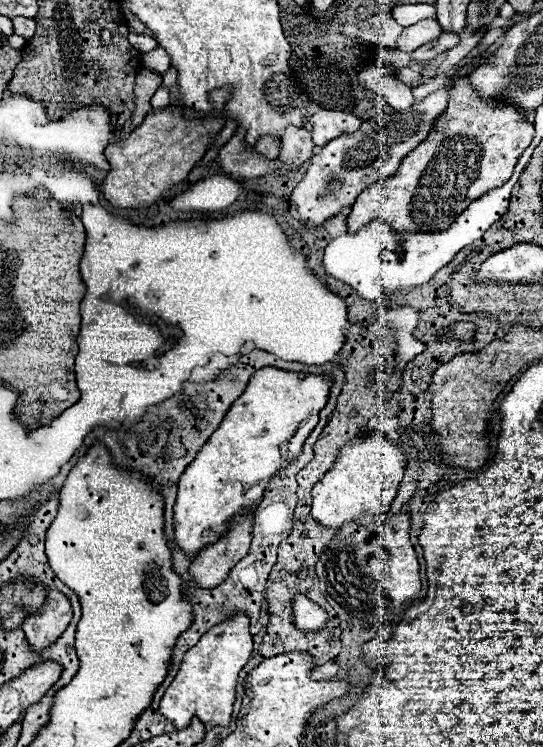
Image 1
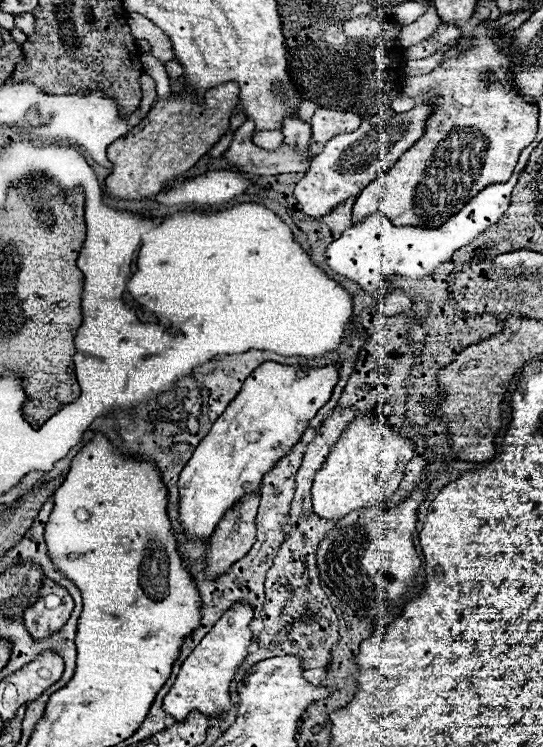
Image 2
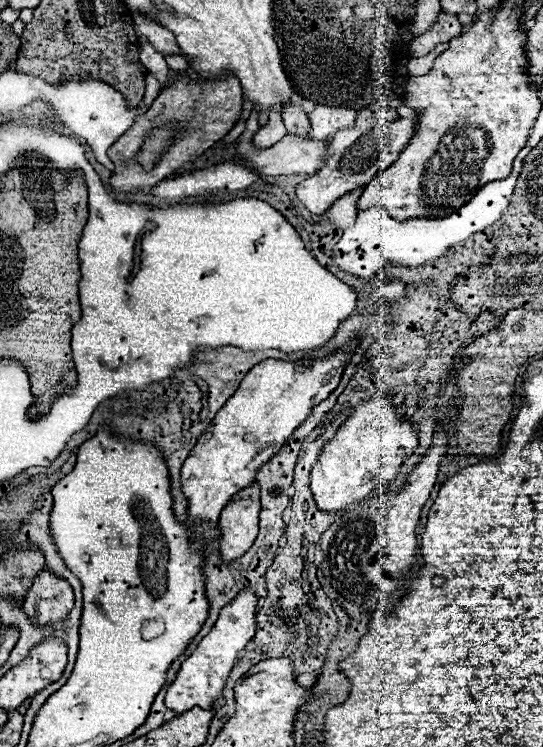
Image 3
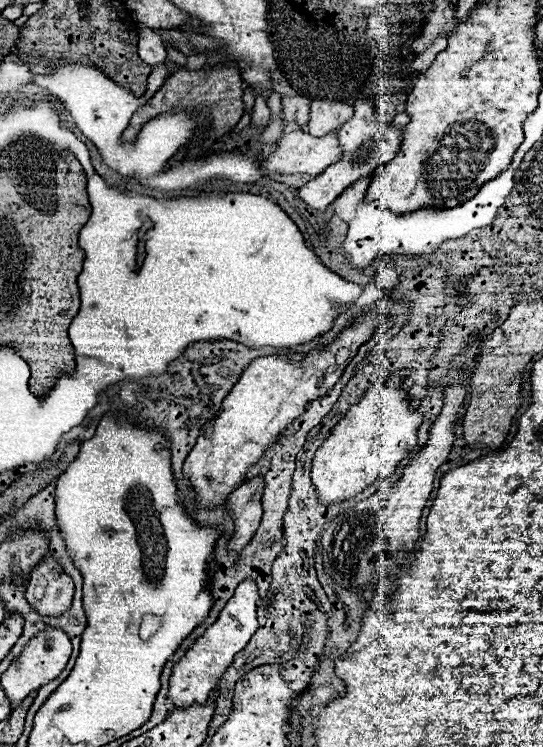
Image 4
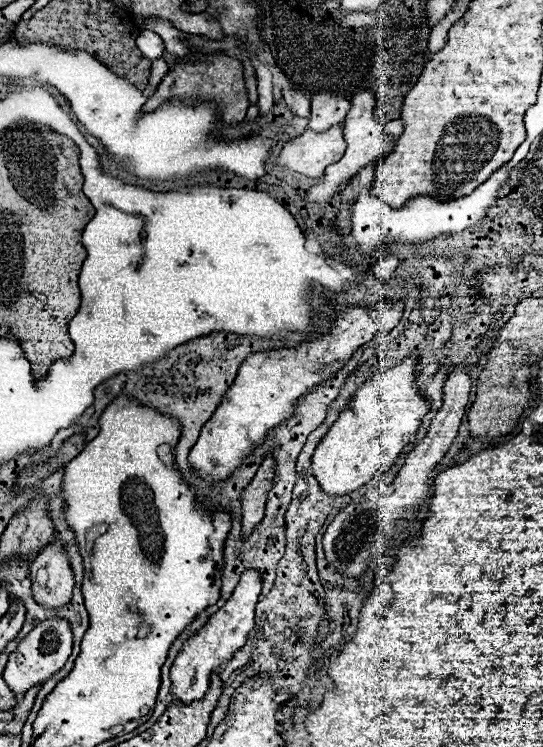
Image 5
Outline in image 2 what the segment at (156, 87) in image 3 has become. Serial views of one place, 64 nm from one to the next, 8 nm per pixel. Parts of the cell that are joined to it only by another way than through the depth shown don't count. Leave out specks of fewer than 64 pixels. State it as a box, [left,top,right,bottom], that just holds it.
[140,74,156,118]

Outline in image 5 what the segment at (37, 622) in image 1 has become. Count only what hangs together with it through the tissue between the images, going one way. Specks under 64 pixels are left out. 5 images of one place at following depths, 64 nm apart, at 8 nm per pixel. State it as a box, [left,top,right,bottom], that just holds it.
[30,540,74,608]

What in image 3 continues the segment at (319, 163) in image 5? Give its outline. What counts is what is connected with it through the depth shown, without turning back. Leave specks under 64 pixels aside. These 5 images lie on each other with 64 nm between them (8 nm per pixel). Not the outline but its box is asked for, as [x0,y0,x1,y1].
[238,124,328,176]

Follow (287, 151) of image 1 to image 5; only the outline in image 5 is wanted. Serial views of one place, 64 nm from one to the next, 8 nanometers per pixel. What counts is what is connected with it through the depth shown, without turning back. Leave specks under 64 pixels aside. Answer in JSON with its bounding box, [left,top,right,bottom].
[284,90,310,116]

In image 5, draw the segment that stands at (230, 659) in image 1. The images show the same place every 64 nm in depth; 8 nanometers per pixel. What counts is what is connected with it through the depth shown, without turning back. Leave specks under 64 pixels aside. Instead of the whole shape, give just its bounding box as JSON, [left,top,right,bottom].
[170,568,262,702]

